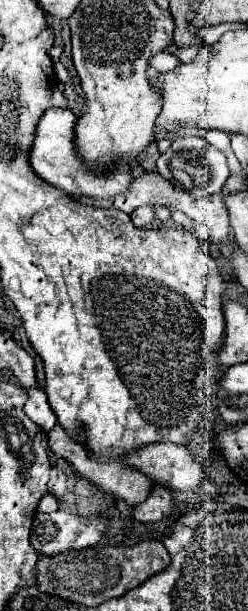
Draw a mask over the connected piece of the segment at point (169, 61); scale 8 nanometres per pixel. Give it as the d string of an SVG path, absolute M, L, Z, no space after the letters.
M161 52L159 56L153 56L153 58L149 60L149 68L157 70L157 72L167 72L167 70L173 70L173 68L177 66L177 62L179 62L179 60L177 60L173 54Z

